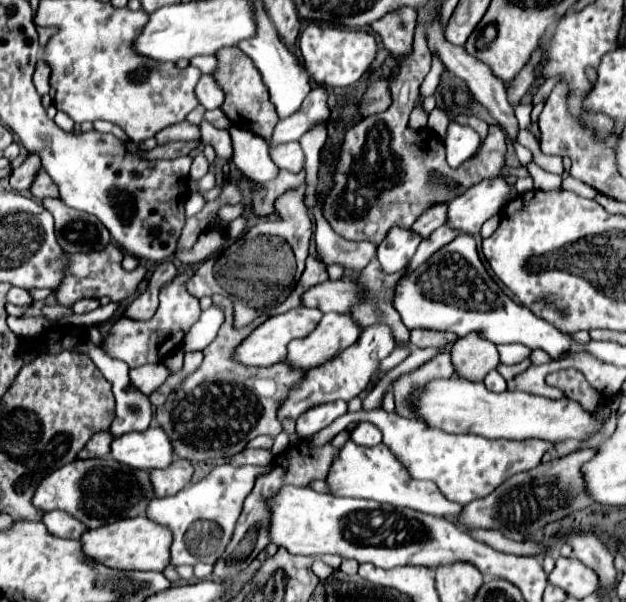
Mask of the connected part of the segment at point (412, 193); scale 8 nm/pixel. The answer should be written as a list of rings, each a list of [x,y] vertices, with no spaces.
[[[431,22],[417,24],[415,28],[415,42],[413,52],[399,64],[399,76],[391,80],[391,92],[393,92],[393,106],[383,112],[369,118],[363,118],[355,124],[355,128],[347,130],[347,138],[341,144],[341,152],[337,156],[337,164],[333,168],[333,188],[327,192],[323,200],[323,216],[331,224],[331,228],[337,234],[347,234],[349,240],[369,240],[373,244],[381,244],[381,240],[387,236],[387,232],[393,226],[409,228],[429,206],[435,204],[447,204],[459,194],[463,194],[469,186],[485,180],[485,178],[503,178],[509,186],[517,182],[517,176],[505,176],[505,132],[499,126],[489,126],[487,138],[481,142],[479,152],[465,160],[459,168],[451,168],[445,160],[445,146],[439,140],[437,134],[433,134],[429,128],[423,130],[411,130],[409,128],[409,114],[421,100],[421,84],[431,68],[431,50],[427,46],[427,30]]]

